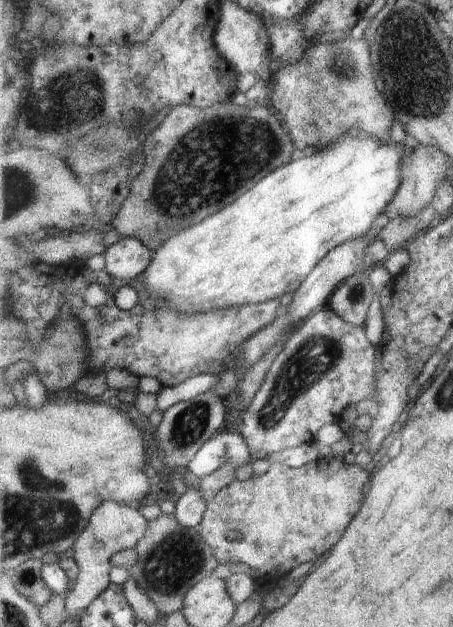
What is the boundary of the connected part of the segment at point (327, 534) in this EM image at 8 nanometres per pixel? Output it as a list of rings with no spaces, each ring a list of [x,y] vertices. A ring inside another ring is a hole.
[[[324,458],[309,462],[300,468],[287,464],[273,463],[263,476],[253,476],[249,480],[235,480],[208,504],[203,523],[199,530],[203,540],[211,546],[221,564],[249,564],[253,577],[269,574],[271,578],[287,576],[297,566],[319,560],[327,550],[331,550],[347,532],[355,516],[363,508],[365,488],[371,480],[369,472],[357,464],[347,464],[341,458]]]

